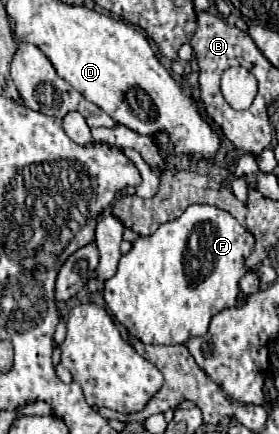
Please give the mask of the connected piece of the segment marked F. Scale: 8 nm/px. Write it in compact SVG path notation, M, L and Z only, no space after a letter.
M196 203L196 205L190 205L178 219L160 225L160 227L156 229L156 233L152 233L150 237L138 237L138 239L134 241L132 249L130 249L126 255L122 255L116 275L106 281L106 287L104 287L104 301L106 301L108 309L110 309L110 313L112 313L134 337L138 337L142 343L154 343L154 345L182 345L182 343L186 343L186 341L192 339L192 337L206 335L206 329L208 329L210 319L212 319L218 311L222 311L222 309L226 309L226 307L234 307L234 305L238 303L238 293L240 293L240 287L238 287L238 285L240 285L240 279L242 279L244 273L246 273L246 265L244 265L244 263L246 263L246 259L250 257L252 249L254 249L254 237L252 237L252 233L246 231L228 211L222 211L222 209L214 207L214 205L198 205L198 203Z

